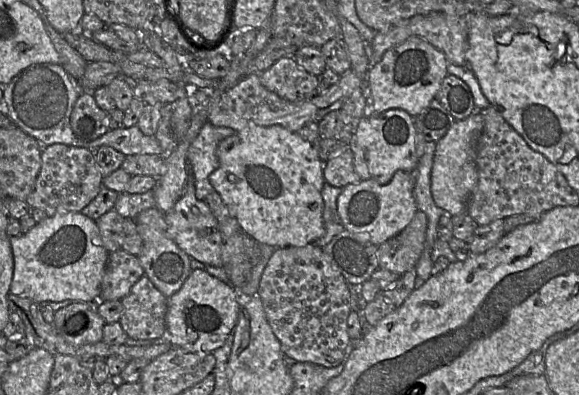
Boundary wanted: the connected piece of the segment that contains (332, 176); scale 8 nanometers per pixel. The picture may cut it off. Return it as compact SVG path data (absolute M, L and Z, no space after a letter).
M349 148L325 162L323 174L326 183L334 187L343 188L348 184L357 184L362 181L355 171L354 153Z

